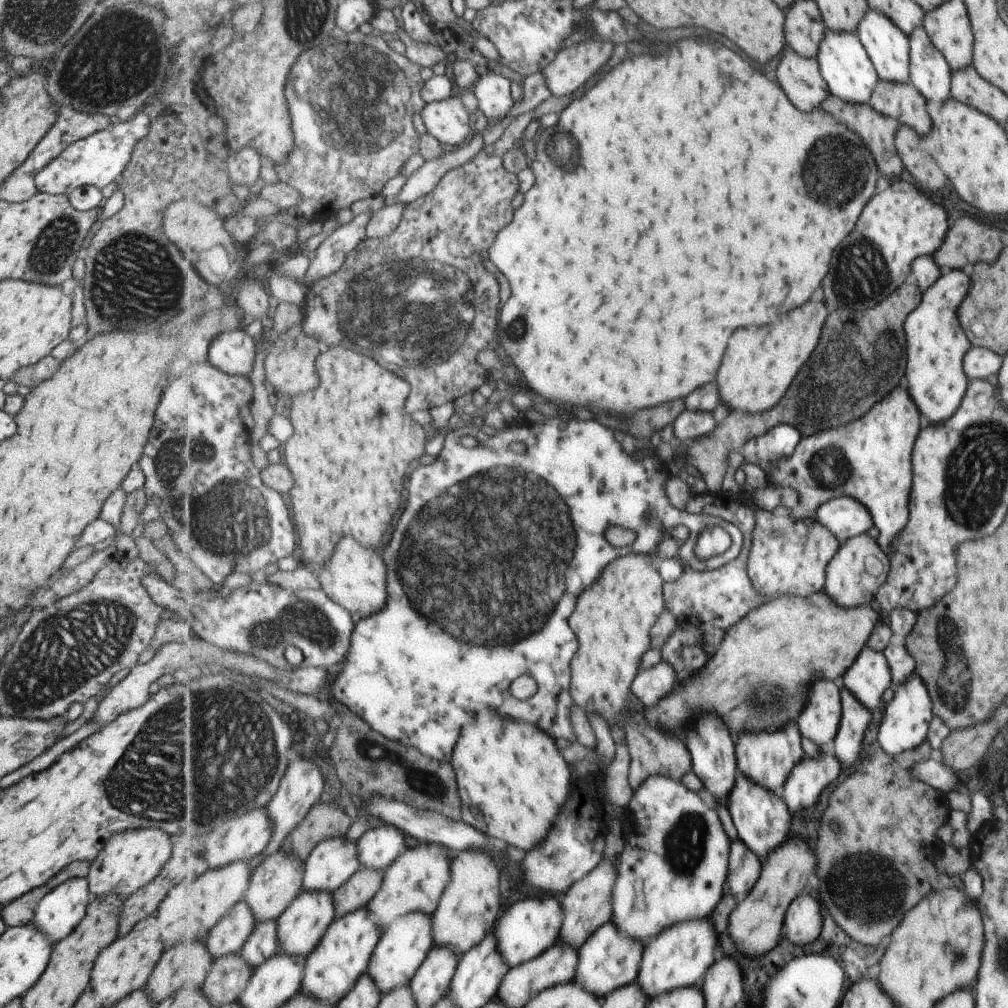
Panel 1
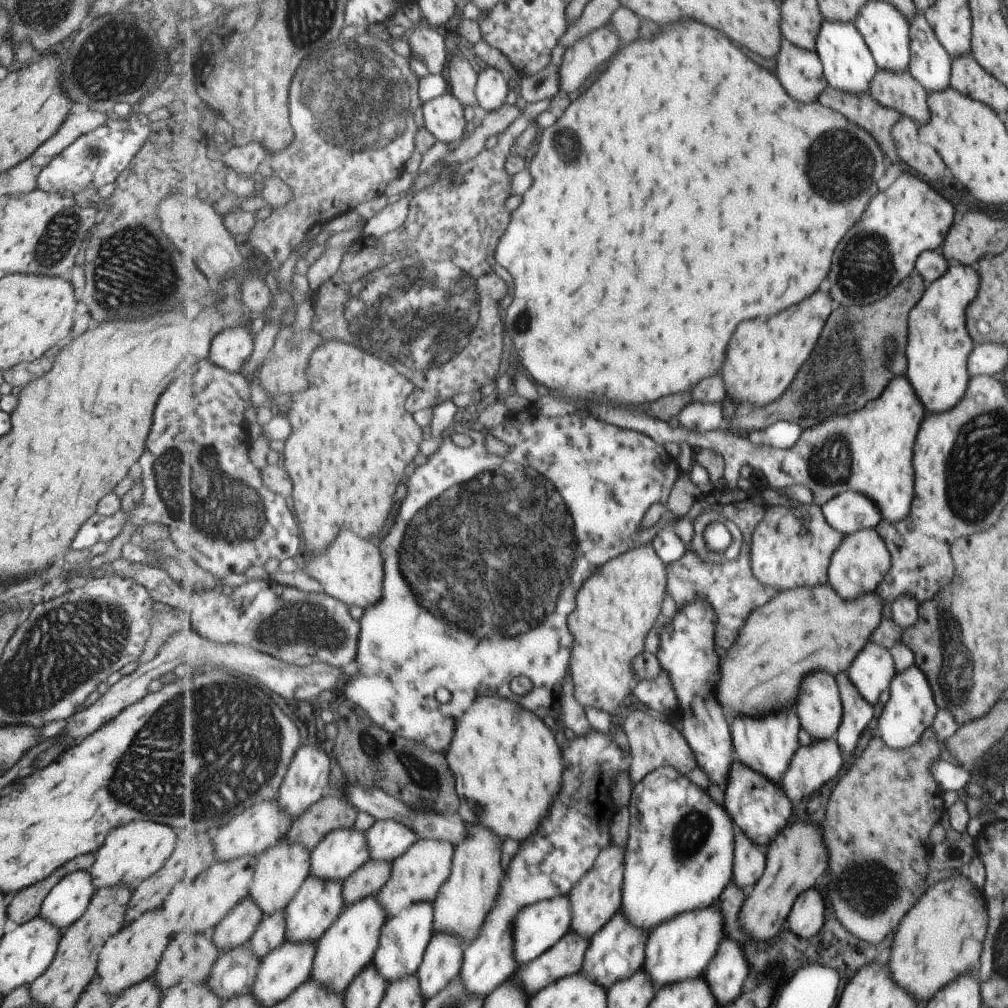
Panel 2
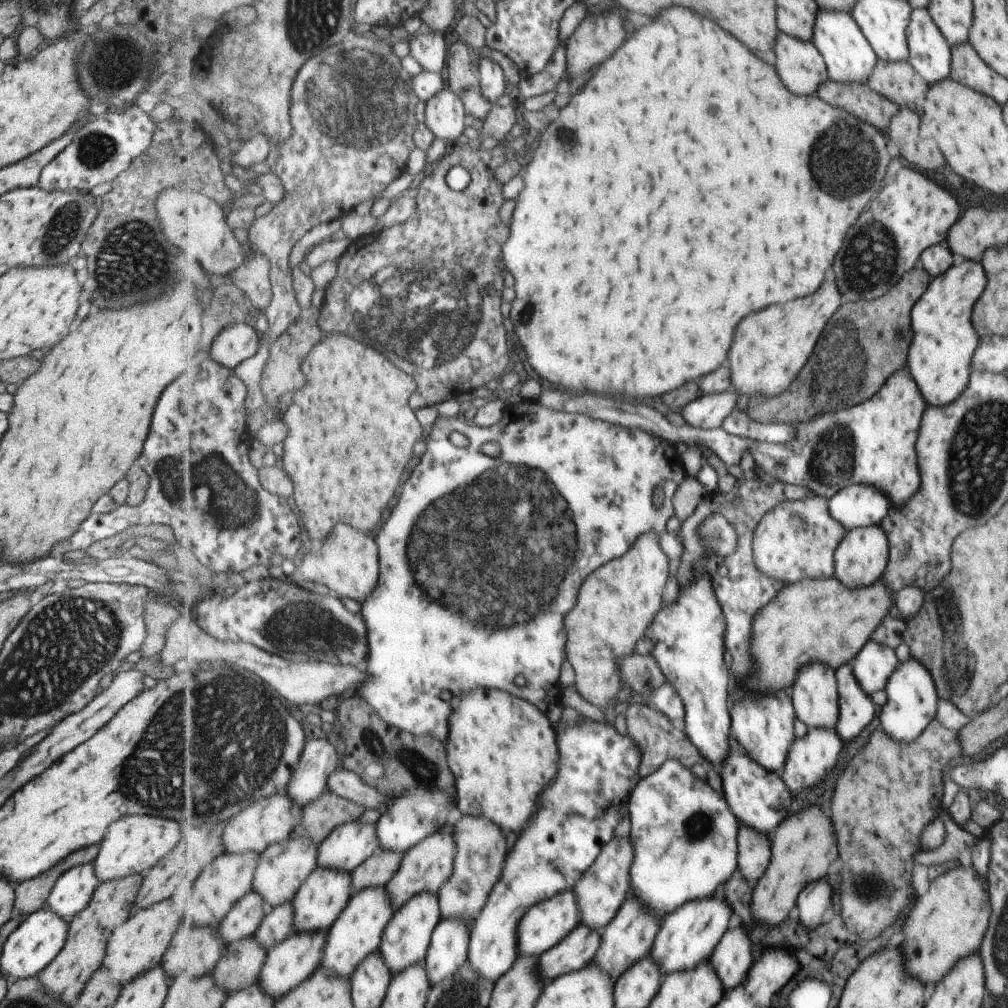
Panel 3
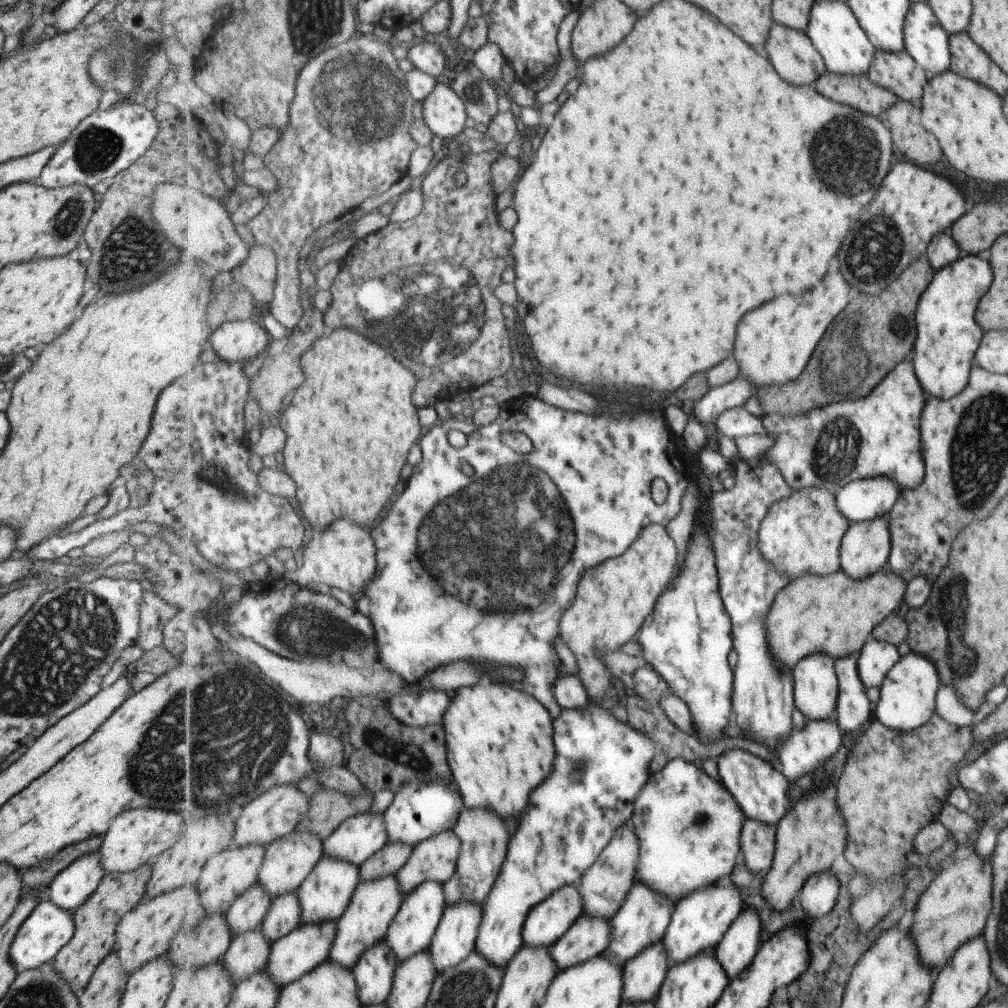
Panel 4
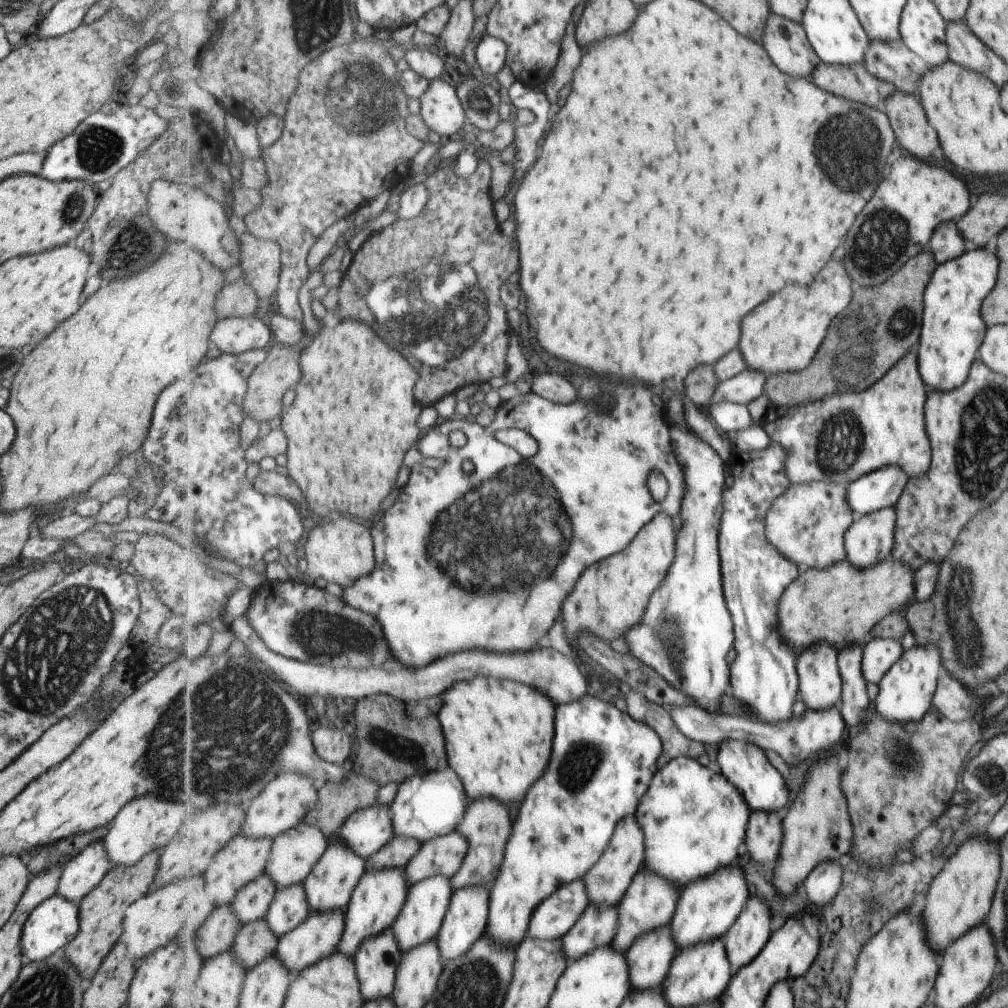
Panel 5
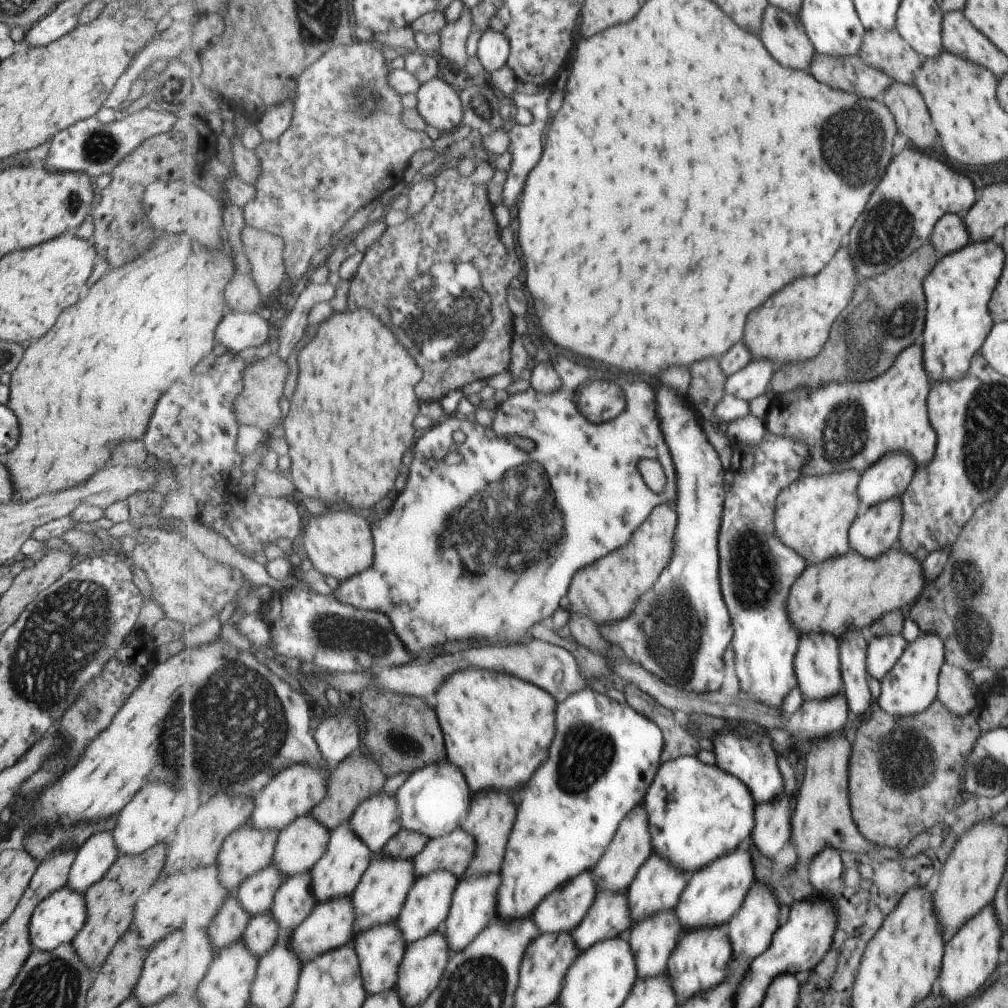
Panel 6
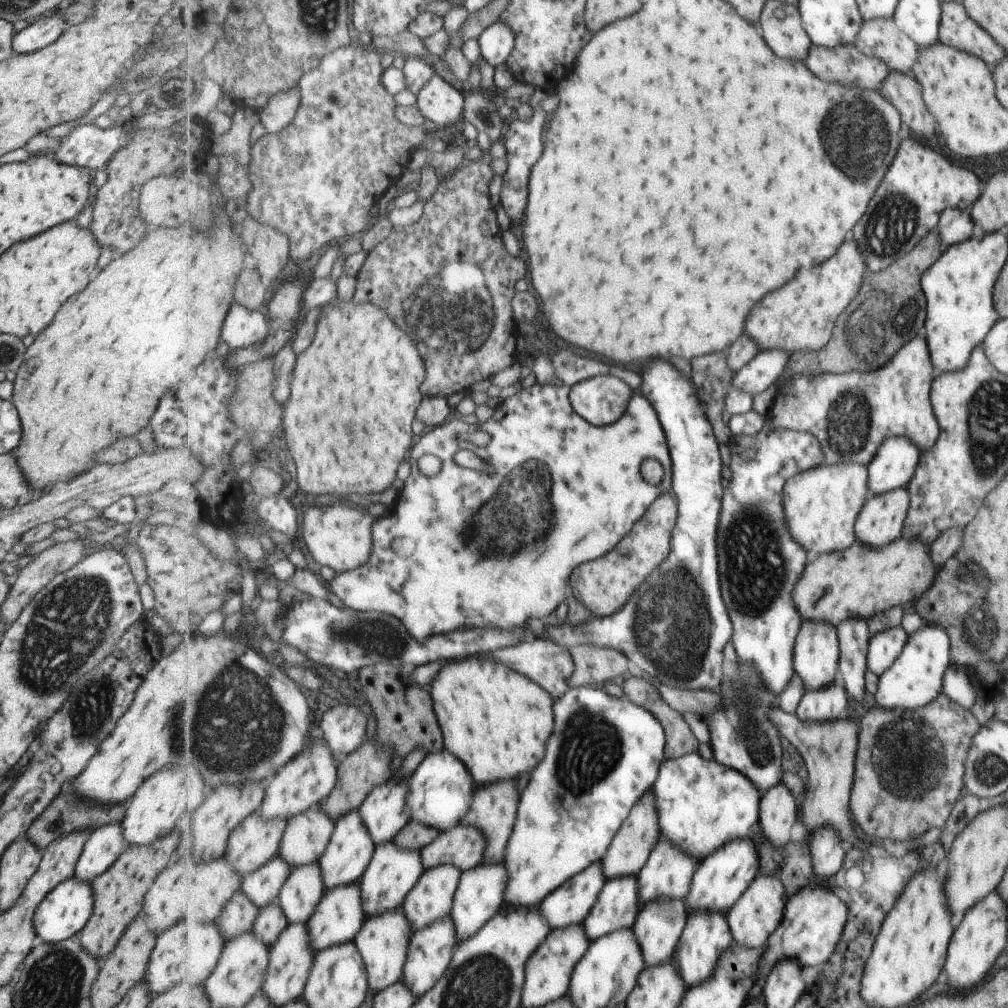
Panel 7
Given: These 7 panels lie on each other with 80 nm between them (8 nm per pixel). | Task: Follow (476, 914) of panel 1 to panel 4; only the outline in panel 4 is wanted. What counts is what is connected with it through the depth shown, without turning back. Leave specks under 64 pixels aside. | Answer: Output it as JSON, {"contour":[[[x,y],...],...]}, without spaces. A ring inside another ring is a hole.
{"contour":[[[485,807],[465,808],[453,831],[462,840],[462,854],[458,860],[458,870],[444,886],[447,906],[461,901],[483,905],[499,878],[512,836],[507,832],[505,820]]]}

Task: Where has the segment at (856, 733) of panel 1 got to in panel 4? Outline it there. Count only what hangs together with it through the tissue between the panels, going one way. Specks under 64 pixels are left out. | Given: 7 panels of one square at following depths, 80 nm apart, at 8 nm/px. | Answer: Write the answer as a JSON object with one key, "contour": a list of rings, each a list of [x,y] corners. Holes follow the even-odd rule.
{"contour":[[[857,655],[836,659],[838,664],[840,697],[837,722],[843,732],[853,732],[863,726],[871,712],[862,680],[858,676]]]}

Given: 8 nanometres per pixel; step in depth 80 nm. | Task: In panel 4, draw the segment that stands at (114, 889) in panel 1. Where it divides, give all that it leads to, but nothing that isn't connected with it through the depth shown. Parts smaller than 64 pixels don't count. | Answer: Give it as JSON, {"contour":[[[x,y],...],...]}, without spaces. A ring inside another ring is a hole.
{"contour":[[[133,808],[123,810],[113,818],[109,828],[101,835],[98,848],[100,865],[105,873],[131,872],[139,864],[154,862],[158,854],[167,850],[178,838],[181,828],[181,816],[178,812],[160,808]]]}

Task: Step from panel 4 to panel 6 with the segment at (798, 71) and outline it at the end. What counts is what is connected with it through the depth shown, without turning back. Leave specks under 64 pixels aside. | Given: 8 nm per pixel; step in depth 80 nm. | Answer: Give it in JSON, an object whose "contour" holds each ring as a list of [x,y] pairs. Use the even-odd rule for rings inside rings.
{"contour":[[[770,5],[766,8],[761,32],[763,42],[771,48],[775,60],[789,68],[810,68],[818,50],[807,36],[799,13]]]}

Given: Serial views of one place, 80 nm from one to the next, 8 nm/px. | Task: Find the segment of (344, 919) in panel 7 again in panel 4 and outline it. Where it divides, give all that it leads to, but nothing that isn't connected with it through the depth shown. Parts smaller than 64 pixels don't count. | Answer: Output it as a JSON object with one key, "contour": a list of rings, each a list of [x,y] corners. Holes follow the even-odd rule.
{"contour":[[[328,920],[322,923],[305,923],[291,931],[287,936],[280,938],[272,944],[272,953],[268,961],[267,972],[274,981],[284,986],[299,980],[308,972],[314,971],[320,964],[330,958],[337,936],[337,921]]]}

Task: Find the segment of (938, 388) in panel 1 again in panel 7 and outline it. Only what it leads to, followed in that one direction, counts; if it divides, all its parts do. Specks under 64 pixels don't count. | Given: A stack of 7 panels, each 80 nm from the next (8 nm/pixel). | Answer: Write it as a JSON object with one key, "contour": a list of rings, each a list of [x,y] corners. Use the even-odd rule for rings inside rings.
{"contour":[[[999,231],[975,234],[944,248],[939,264],[923,276],[927,292],[927,328],[922,334],[929,345],[936,374],[959,371],[966,366],[973,346],[981,344],[997,320],[991,304],[993,282],[1007,256],[1007,238]]]}

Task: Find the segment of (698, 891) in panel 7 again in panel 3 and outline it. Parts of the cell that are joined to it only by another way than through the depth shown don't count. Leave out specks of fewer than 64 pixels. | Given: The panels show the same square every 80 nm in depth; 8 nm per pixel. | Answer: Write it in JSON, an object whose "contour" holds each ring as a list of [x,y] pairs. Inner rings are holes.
{"contour":[[[722,892],[685,903],[677,911],[665,915],[662,930],[659,931],[651,952],[663,977],[677,971],[689,971],[710,960],[723,935],[730,930],[731,918],[733,918],[733,907]]]}

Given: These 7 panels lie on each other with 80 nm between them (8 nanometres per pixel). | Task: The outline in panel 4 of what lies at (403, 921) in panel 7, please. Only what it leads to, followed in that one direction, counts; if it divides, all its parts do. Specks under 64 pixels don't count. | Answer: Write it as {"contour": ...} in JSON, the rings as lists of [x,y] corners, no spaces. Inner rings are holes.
{"contour":[[[385,940],[360,956],[353,972],[363,1006],[388,1002],[400,963],[394,948]]]}

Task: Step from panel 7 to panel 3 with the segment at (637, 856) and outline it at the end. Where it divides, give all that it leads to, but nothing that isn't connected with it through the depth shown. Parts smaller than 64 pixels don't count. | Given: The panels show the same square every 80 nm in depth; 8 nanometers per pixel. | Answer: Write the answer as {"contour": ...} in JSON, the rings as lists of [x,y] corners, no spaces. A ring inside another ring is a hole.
{"contour":[[[614,837],[603,847],[602,854],[594,862],[594,866],[583,875],[574,888],[578,897],[581,922],[603,932],[604,928],[618,915],[618,912],[631,895],[632,876],[634,866],[635,847],[629,837]]]}

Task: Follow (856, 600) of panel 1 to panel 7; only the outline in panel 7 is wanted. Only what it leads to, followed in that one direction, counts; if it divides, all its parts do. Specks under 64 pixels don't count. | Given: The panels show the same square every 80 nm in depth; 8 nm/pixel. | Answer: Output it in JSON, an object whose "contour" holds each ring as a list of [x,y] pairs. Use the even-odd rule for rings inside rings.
{"contour":[[[894,488],[869,495],[854,522],[855,541],[871,547],[883,547],[902,534],[910,495],[906,488]]]}

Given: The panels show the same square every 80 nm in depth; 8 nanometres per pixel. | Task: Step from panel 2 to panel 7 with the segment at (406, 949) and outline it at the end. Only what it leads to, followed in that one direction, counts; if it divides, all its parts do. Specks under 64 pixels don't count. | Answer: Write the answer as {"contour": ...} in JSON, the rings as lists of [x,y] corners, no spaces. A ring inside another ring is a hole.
{"contour":[[[454,864],[425,870],[401,908],[410,920],[413,932],[429,927],[452,912],[462,874],[461,868]]]}

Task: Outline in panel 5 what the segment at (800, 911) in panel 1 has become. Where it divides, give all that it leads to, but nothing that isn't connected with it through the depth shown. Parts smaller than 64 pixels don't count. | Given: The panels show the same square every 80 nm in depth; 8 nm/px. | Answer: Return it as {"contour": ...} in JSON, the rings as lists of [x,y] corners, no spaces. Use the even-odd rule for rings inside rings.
{"contour":[[[831,859],[818,864],[814,871],[806,878],[804,890],[811,902],[811,909],[815,906],[823,908],[834,900],[843,885],[843,866],[838,859]]]}

